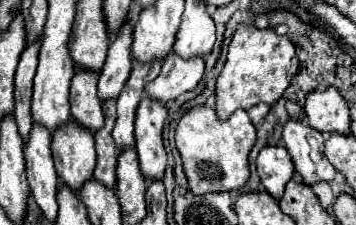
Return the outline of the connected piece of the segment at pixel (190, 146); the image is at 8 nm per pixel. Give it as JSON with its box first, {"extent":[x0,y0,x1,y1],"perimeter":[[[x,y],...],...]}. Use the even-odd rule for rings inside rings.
{"extent":[175,107,255,195],"perimeter":[[[193,107],[187,111],[177,129],[175,145],[183,159],[183,169],[187,175],[189,189],[195,195],[237,191],[249,179],[249,151],[255,145],[255,127],[247,111],[237,109],[229,119],[221,121],[211,107]]]}

